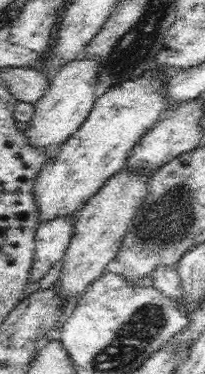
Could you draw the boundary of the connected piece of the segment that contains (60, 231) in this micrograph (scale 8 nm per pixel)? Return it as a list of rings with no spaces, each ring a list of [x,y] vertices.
[[[77,216],[65,219],[58,217],[54,220],[39,224],[35,236],[35,250],[32,269],[28,283],[41,280],[55,262],[62,260],[71,239]]]

